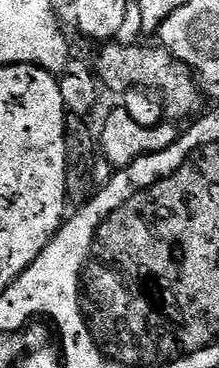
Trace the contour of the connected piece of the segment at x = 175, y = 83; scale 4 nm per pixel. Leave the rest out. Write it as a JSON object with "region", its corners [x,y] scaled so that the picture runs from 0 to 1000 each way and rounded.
{"region":[[[553,111],[479,114],[438,149],[434,212],[479,226],[511,247],[584,247],[598,236],[644,236],[658,247],[699,247],[749,288],[744,321],[872,326],[913,291],[918,239],[886,212],[886,196],[831,166],[813,166],[753,128],[580,128]]]}

